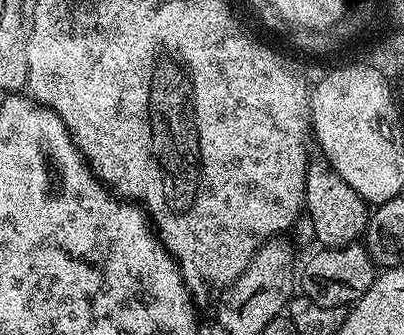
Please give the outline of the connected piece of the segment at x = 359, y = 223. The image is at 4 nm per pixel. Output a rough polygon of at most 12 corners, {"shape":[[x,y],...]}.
{"shape":[[322,156],[305,213],[323,247],[353,246],[371,211]]}

